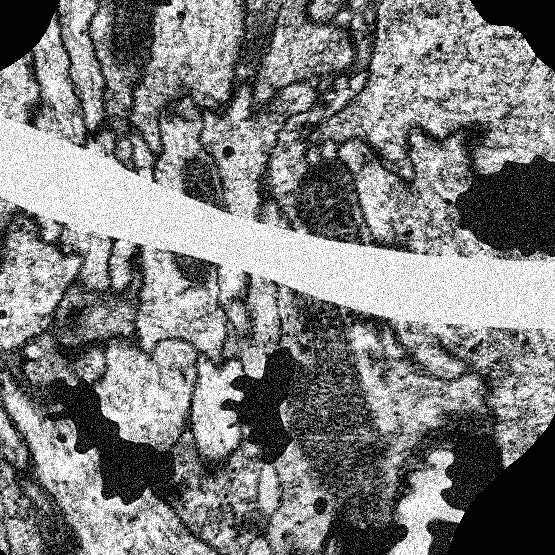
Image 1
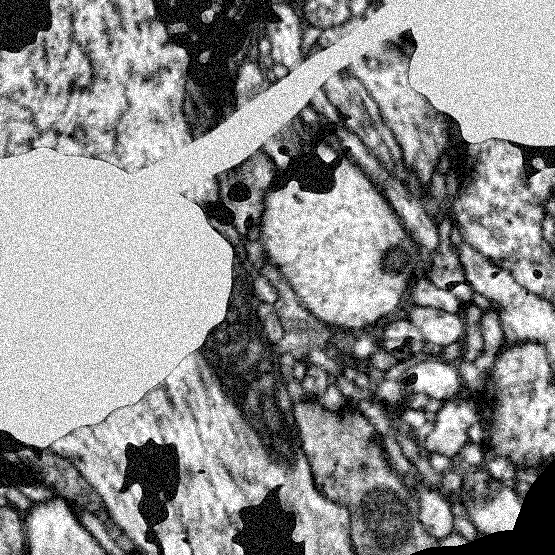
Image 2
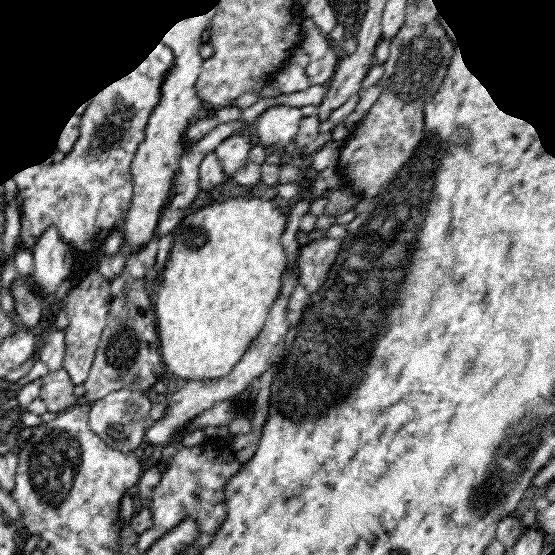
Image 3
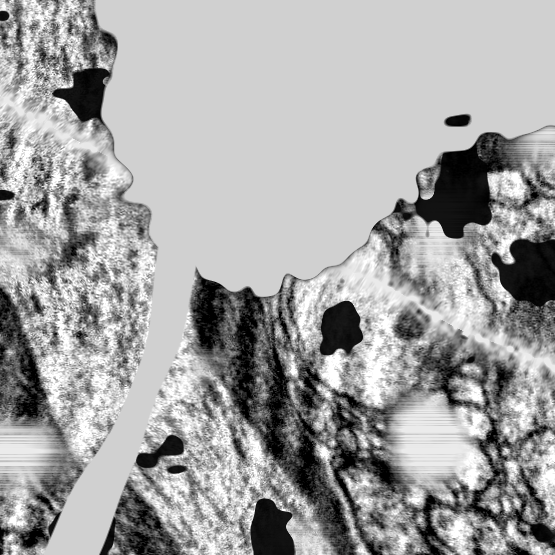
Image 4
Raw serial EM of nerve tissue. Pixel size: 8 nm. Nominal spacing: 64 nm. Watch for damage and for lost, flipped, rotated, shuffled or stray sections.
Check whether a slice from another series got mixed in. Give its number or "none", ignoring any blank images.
1

